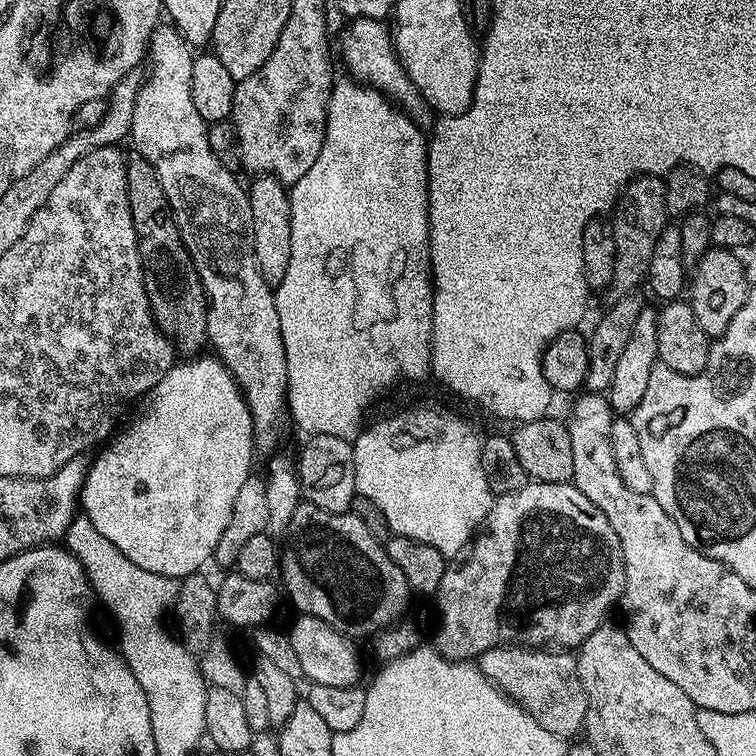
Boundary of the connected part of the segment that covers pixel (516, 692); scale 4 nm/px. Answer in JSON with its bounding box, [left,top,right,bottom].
[478,643,586,738]

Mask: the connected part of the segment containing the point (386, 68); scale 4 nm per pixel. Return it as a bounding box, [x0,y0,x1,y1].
[344,18,434,126]

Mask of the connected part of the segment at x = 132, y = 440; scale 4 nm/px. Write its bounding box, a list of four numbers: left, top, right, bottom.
[79,355,254,578]

